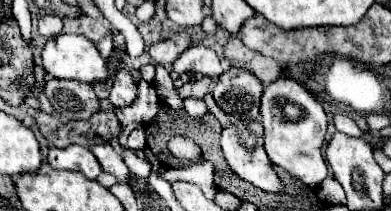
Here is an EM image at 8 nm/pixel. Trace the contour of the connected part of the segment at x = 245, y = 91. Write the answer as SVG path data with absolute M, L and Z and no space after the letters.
M230 68L218 78L212 90L216 104L232 116L242 120L256 120L260 116L262 82L244 68Z

